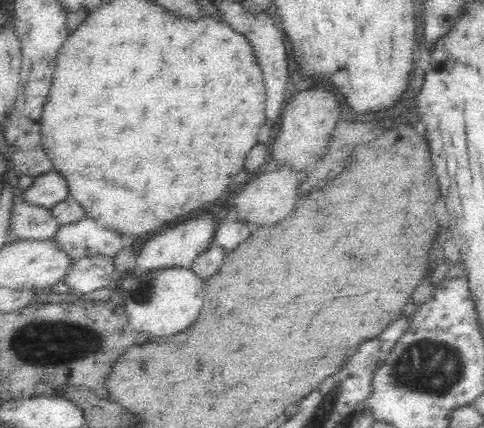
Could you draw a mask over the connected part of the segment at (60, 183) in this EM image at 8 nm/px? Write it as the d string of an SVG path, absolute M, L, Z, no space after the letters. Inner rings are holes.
M56 169L35 177L33 185L26 190L26 200L33 202L33 205L51 209L69 195L69 181Z

